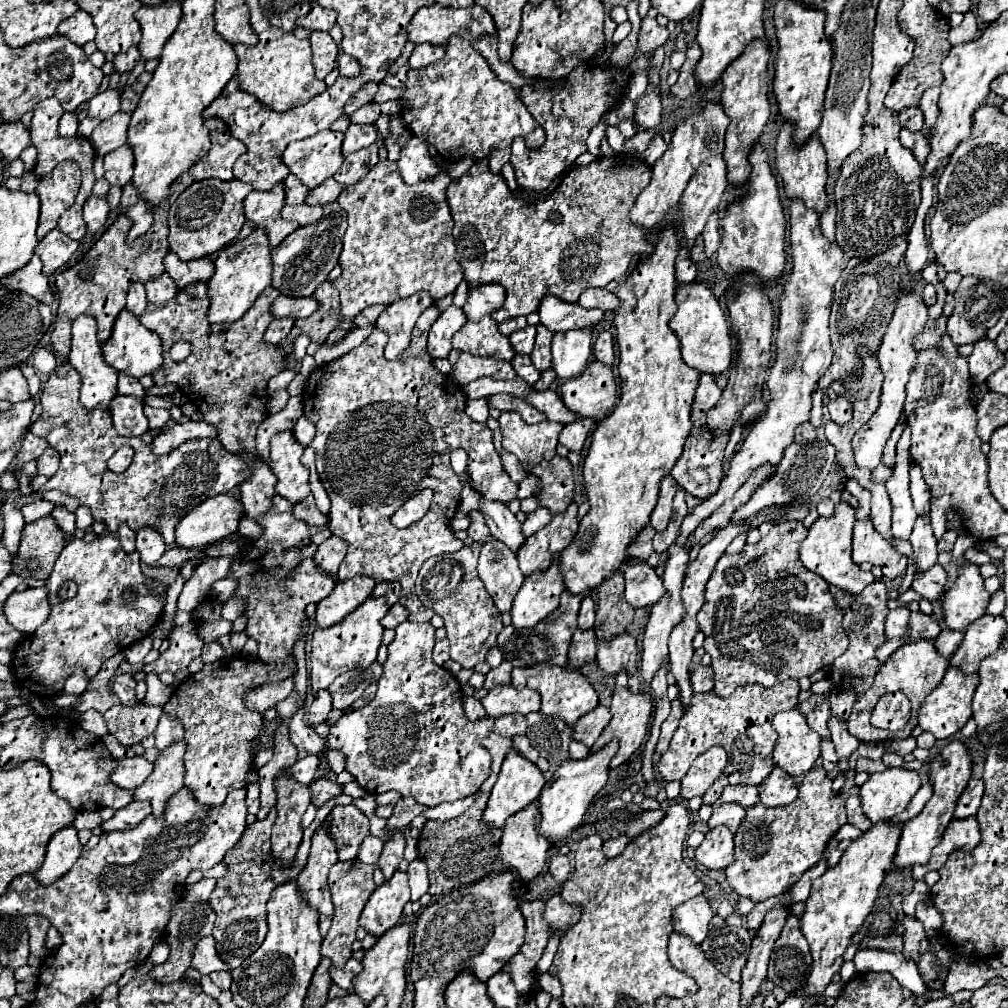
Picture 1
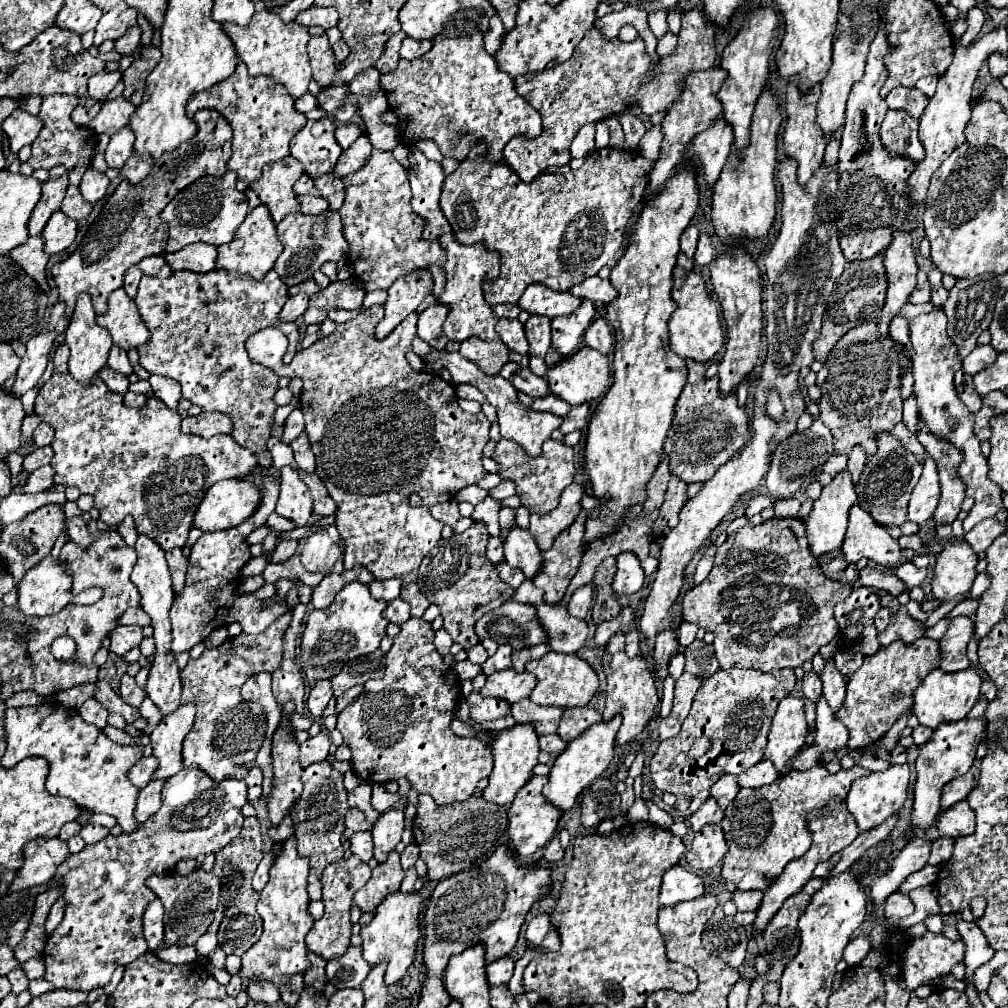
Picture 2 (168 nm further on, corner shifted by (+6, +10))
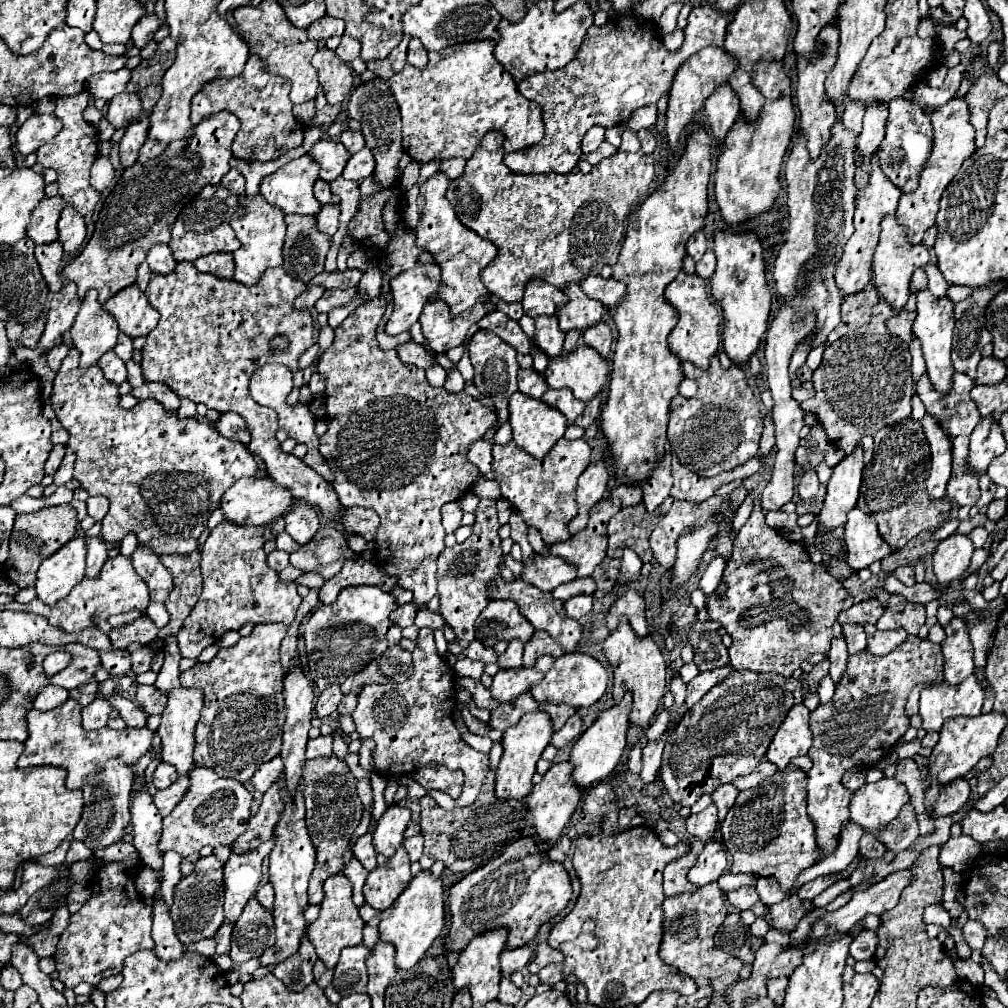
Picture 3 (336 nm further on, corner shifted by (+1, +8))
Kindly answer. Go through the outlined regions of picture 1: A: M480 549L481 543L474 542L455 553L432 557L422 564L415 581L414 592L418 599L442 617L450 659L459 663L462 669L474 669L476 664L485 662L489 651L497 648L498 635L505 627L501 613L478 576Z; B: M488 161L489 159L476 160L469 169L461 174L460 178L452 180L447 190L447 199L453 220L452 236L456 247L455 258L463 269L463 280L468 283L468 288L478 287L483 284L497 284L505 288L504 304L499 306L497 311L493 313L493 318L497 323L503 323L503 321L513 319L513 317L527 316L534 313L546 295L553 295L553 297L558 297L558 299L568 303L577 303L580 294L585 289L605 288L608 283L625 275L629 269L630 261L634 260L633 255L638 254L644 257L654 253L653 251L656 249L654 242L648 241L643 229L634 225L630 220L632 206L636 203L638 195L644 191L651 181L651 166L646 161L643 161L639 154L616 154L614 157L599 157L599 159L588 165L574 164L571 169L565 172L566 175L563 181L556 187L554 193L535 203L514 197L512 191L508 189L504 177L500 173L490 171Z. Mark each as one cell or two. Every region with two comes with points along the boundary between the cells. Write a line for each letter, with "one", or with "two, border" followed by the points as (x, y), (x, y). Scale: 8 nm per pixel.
A: one
B: one

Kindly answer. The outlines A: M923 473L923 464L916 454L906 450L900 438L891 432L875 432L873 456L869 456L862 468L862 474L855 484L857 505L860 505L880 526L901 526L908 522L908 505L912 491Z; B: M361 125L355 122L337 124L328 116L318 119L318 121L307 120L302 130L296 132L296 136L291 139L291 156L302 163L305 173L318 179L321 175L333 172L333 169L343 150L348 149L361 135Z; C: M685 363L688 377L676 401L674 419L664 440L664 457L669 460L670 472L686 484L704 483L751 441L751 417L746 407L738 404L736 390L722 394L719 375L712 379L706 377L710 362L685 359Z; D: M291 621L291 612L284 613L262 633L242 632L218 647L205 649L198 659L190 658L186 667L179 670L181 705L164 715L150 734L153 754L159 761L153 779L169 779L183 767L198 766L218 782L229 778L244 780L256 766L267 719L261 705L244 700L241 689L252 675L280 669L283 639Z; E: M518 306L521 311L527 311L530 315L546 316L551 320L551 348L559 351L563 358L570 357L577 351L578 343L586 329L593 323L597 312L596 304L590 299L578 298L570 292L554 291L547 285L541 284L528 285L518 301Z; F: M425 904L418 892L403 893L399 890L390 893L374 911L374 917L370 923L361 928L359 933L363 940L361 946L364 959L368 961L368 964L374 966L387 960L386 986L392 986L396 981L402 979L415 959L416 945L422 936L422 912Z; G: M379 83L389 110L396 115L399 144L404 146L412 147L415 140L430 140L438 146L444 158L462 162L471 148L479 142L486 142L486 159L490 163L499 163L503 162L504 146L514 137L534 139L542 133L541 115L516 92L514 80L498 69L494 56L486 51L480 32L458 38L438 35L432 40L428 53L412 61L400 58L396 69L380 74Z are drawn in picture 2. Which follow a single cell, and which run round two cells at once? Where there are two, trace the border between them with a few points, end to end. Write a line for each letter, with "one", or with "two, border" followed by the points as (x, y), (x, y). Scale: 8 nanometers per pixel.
A: one
B: two, border (337, 124), (334, 130), (334, 137), (342, 150)
C: one
D: two, border (181, 703), (188, 701), (195, 703), (194, 720), (182, 742), (181, 757), (183, 766)
E: two, border (581, 299), (578, 306), (571, 312), (555, 316), (551, 320)
F: one
G: one

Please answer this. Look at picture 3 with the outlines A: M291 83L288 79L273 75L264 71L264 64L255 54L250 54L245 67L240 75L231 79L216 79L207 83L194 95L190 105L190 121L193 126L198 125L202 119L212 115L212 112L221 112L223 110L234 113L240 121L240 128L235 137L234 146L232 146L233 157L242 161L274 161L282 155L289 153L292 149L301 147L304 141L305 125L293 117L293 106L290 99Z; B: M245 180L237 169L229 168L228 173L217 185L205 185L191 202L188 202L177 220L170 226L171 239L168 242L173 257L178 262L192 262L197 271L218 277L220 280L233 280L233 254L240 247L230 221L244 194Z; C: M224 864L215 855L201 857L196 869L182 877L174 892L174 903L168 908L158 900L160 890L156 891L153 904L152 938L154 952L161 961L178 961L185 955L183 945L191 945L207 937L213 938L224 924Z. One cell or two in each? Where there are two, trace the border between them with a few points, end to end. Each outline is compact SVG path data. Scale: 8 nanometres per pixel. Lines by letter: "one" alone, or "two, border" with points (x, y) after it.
A: one
B: two, border (231, 254), (225, 251), (213, 251), (198, 256), (191, 261)
C: two, border (170, 908), (169, 916), (172, 920), (176, 937), (183, 944)

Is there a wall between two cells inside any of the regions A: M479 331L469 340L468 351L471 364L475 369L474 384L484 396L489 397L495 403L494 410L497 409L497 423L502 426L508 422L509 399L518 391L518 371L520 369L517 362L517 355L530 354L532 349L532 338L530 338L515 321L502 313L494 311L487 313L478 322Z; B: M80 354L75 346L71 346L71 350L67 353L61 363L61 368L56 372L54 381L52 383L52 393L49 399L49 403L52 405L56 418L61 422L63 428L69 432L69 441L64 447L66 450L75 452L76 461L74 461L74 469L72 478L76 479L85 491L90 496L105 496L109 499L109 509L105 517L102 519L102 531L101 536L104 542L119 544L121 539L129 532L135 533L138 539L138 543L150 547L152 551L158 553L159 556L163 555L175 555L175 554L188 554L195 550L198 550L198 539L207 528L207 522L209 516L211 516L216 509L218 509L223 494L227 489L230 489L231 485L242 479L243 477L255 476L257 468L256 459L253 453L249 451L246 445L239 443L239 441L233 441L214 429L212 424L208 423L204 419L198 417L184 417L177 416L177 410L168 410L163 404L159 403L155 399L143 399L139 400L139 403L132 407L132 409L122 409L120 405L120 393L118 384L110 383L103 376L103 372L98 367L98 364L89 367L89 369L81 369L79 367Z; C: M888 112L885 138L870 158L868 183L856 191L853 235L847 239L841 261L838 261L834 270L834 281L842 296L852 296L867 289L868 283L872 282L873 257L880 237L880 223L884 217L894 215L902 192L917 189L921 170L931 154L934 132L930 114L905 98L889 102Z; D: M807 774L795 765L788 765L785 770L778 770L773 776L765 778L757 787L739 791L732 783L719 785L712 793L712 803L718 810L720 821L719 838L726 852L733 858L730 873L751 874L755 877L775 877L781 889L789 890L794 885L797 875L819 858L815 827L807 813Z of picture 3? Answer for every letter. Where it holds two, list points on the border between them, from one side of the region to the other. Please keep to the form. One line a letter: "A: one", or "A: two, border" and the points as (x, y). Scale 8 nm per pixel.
A: two, border (479, 328), (492, 330), (517, 354)
B: one
C: two, border (880, 148), (877, 156), (880, 169), (902, 191)
D: two, border (739, 791), (730, 807), (722, 822)

